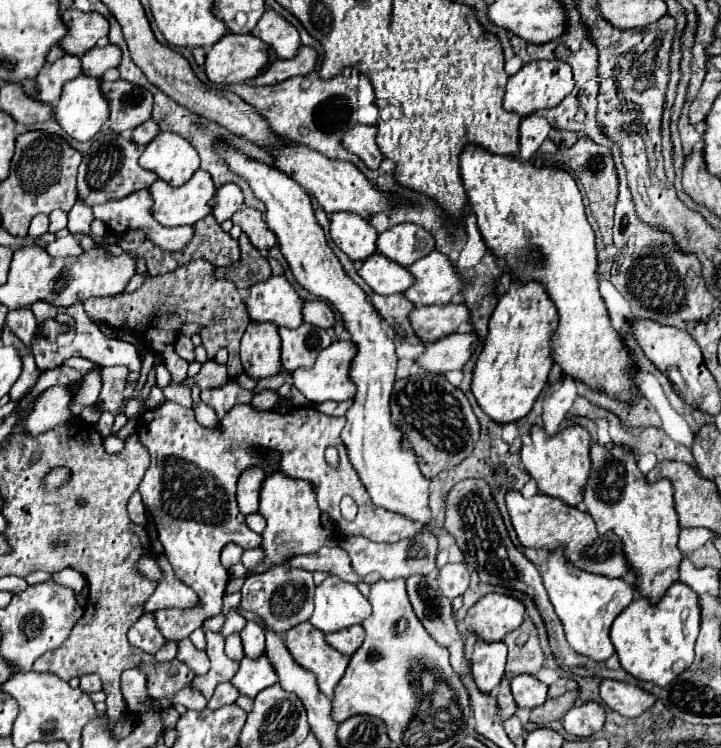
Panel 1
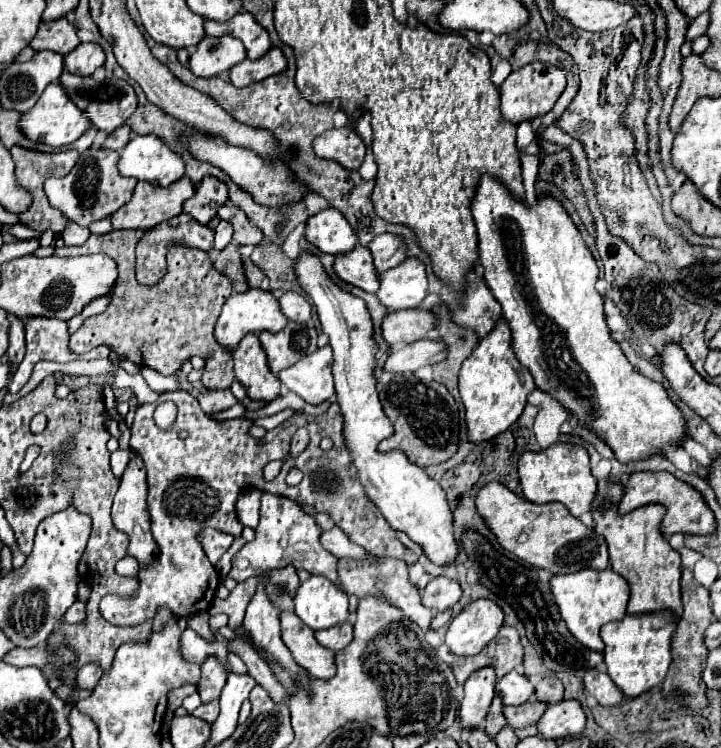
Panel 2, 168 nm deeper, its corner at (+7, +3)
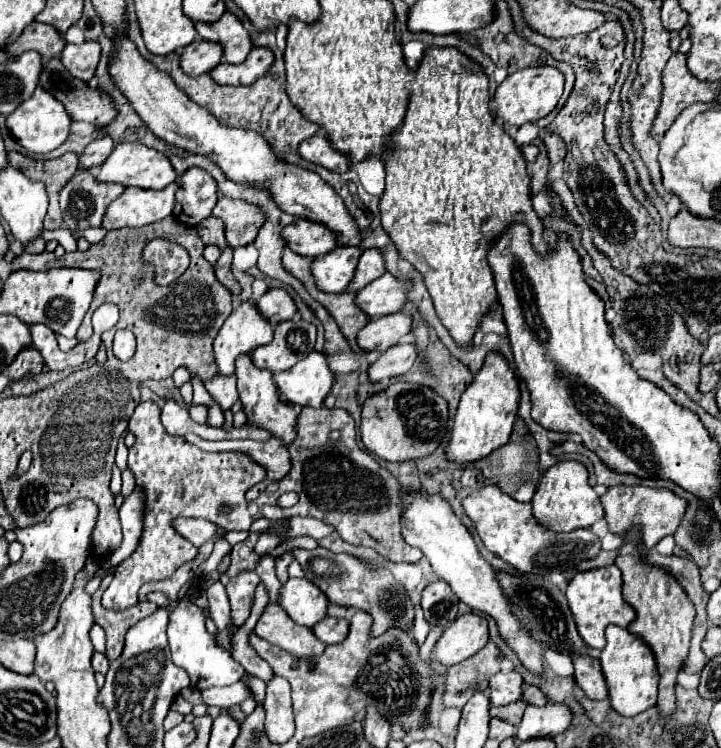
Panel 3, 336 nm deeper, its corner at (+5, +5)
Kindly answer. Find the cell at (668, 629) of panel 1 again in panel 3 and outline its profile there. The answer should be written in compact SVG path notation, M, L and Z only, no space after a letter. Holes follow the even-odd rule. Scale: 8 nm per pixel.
M614 625L606 629L606 639L608 643L600 653L600 663L608 685L608 701L612 709L622 717L634 717L654 707L658 695L658 669L656 669L654 655L650 653L650 647L638 641L638 637L632 637L628 629L614 627Z

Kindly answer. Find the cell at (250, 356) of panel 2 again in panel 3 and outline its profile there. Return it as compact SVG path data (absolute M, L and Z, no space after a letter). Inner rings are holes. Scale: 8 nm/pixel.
M242 355L236 359L236 377L238 377L238 393L240 393L240 401L242 401L242 411L246 413L246 423L270 431L286 447L292 445L292 441L296 439L298 413L292 409L292 405L282 405L278 401L278 393L274 393L272 375L254 367L254 363L250 361L250 355Z

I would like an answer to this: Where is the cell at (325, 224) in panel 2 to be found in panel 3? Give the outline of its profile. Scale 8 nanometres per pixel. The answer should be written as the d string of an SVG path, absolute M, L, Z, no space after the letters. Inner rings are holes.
M296 219L282 229L280 237L294 253L304 257L324 255L338 245L330 229L326 229L322 223L314 223L308 219Z

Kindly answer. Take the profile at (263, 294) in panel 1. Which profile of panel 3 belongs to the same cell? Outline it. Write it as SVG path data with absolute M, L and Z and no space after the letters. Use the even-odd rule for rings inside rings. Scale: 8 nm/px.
M242 303L224 321L220 333L214 339L214 361L218 365L218 373L232 375L238 355L252 353L256 347L270 343L272 337L272 325L254 313L252 303Z

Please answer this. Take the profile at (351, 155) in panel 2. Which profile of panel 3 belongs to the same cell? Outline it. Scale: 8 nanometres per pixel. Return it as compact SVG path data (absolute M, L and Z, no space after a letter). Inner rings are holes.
M322 129L314 137L300 143L298 155L302 159L306 159L310 163L318 163L318 165L322 165L322 167L326 167L328 171L334 171L334 173L346 173L350 169L350 163L348 163L346 155L340 155L330 145L330 141L326 139Z

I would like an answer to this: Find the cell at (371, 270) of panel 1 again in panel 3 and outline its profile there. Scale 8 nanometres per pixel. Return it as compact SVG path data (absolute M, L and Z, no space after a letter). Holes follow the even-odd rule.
M334 247L326 255L316 257L314 263L312 263L312 267L310 267L316 287L322 293L342 293L342 289L346 289L346 285L350 283L350 277L354 275L354 265L358 263L360 255L362 255L362 251L354 249L354 247Z

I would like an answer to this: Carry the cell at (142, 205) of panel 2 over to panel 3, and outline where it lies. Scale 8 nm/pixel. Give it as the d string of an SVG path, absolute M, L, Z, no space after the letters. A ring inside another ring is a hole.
M170 183L160 191L148 189L126 189L118 199L114 199L102 219L102 227L106 231L122 229L122 227L144 227L164 217L172 215L174 209L174 193L178 185Z

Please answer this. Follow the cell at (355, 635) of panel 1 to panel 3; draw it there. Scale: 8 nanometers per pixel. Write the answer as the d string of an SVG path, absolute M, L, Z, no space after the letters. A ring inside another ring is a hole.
M324 617L322 621L318 621L312 631L314 635L326 643L326 645L332 645L332 643L340 643L346 639L346 633L350 629L350 623L346 619L338 619L338 617Z

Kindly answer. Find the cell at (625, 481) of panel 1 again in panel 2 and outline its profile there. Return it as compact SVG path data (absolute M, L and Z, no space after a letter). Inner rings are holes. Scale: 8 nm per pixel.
M600 479L592 501L594 531L604 535L610 553L610 565L630 585L628 613L650 613L660 609L672 609L682 613L680 603L680 555L670 547L660 531L664 519L664 505L648 503L630 513L618 513L618 505L624 497L624 485L620 481Z

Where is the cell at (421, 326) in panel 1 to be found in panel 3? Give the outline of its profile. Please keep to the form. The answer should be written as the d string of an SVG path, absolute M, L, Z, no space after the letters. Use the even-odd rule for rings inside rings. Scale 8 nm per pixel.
M394 313L380 319L370 319L356 335L356 343L364 351L386 351L396 345L400 337L410 333L410 317L406 313Z

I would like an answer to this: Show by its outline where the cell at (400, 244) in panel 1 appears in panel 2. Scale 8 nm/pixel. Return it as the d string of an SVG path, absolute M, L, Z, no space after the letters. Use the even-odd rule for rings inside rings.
M394 233L376 235L368 243L368 249L372 251L376 271L380 271L380 273L396 267L398 263L402 263L406 259L406 243L400 235L394 235Z

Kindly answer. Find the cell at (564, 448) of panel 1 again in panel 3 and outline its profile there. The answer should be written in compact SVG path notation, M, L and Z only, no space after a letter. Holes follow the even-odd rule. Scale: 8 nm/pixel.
M564 461L550 467L542 477L532 499L534 517L540 525L552 531L574 531L574 529L588 529L598 519L604 517L604 509L600 505L600 497L588 485L588 471L582 463Z

